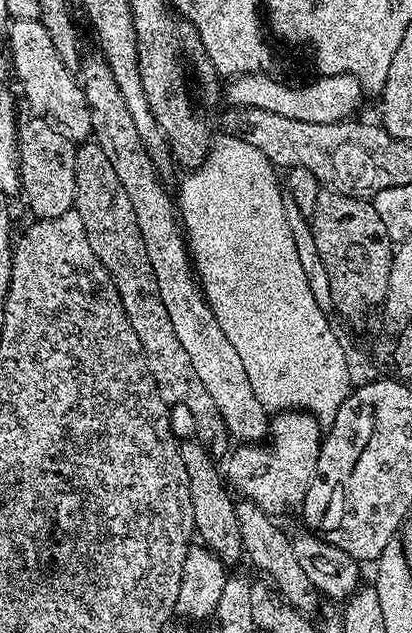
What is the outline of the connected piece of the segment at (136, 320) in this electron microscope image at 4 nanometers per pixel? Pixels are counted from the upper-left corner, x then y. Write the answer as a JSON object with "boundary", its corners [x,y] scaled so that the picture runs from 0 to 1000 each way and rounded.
{"boundary":[[[211,221],[187,232],[182,250],[182,297],[184,319],[180,333],[192,338],[192,344],[209,359],[211,379],[221,387],[221,395],[231,404],[250,415],[255,425],[269,433],[272,444],[279,445],[289,461],[291,476],[299,477],[301,494],[308,496],[328,528],[337,529],[340,547],[347,548],[350,562],[357,566],[357,578],[364,580],[369,596],[376,597],[381,619],[388,632],[403,643],[425,645],[444,641],[461,654],[473,679],[471,690],[481,700],[505,709],[512,720],[522,724],[544,722],[561,708],[561,690],[541,667],[512,622],[502,618],[502,610],[493,600],[478,596],[476,583],[466,580],[466,570],[444,548],[444,540],[427,529],[417,515],[408,491],[398,485],[396,471],[388,469],[383,441],[367,422],[367,411],[357,403],[357,389],[350,387],[347,370],[337,365],[335,344],[328,332],[320,330],[318,313],[308,308],[308,300],[289,283],[289,275],[279,270],[277,258],[252,242],[250,234],[238,231],[231,221]]]}

